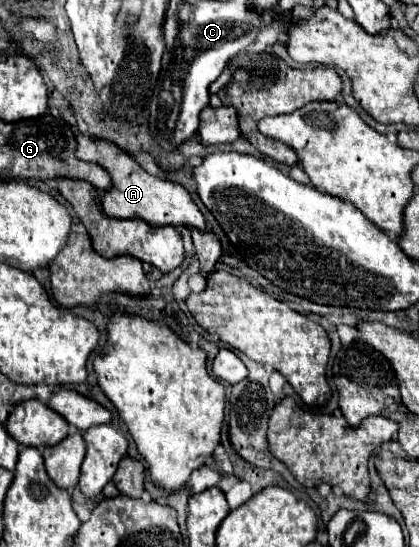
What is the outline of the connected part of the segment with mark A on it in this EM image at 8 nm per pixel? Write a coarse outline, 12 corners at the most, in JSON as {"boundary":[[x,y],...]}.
{"boundary":[[75,135],[77,157],[101,165],[103,213],[153,227],[205,229],[177,183],[149,175],[129,153]]}

